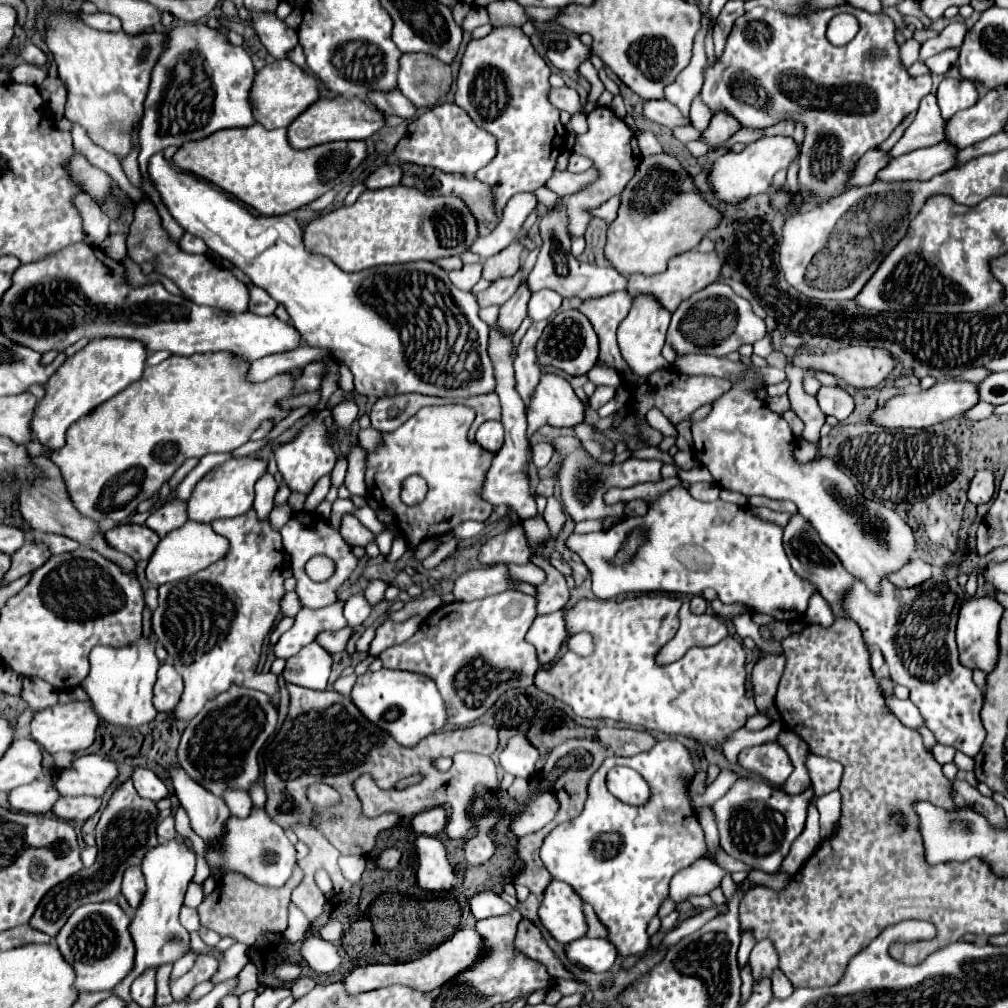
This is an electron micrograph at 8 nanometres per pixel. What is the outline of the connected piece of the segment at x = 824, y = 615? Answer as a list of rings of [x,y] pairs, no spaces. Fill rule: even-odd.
[[[812,594],[804,618],[806,618],[808,624],[822,624],[822,626],[828,626],[828,624],[832,624],[834,614],[832,614],[830,604],[828,604],[820,594]]]

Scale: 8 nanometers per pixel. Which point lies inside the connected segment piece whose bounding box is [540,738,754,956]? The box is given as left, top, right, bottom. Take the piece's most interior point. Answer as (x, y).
(620, 858)

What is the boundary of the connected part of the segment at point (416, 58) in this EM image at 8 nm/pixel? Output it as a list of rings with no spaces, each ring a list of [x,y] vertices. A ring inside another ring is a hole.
[[[424,52],[402,54],[398,60],[398,88],[416,108],[432,106],[444,98],[452,84],[450,66]]]

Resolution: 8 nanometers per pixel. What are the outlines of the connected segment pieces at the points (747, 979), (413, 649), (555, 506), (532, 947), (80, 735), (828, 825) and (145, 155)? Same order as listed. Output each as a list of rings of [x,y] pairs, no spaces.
[[[746,964],[742,968],[742,1002],[748,1000],[750,992],[752,992],[752,984],[754,984],[754,976],[752,976],[752,968],[750,964]]]
[[[518,590],[498,592],[474,602],[442,604],[422,622],[420,630],[410,640],[406,640],[404,644],[386,648],[380,654],[380,660],[384,668],[410,670],[434,680],[444,700],[444,708],[448,716],[446,724],[468,726],[474,720],[478,720],[498,700],[500,694],[504,694],[510,688],[518,688],[522,684],[526,688],[534,682],[534,674],[536,674],[536,668],[540,666],[540,660],[538,660],[536,648],[524,640],[524,634],[528,632],[534,618],[536,618],[536,608],[534,608],[532,596]]]
[[[554,496],[548,500],[548,504],[550,504],[552,512],[544,512],[544,520],[546,520],[546,524],[548,524],[550,532],[552,532],[552,534],[558,534],[558,532],[562,530],[564,522],[566,522],[566,516],[564,516],[562,504],[560,504]]]
[[[528,918],[520,920],[518,934],[514,938],[514,948],[518,952],[526,954],[530,960],[544,964],[552,978],[564,978],[564,980],[576,980],[578,978],[556,958],[556,954],[552,952],[552,948],[546,944],[544,936],[540,934],[540,930]]]
[[[74,700],[68,704],[54,704],[50,708],[40,710],[30,724],[30,732],[32,732],[32,738],[50,754],[64,752],[64,750],[78,752],[78,750],[86,750],[88,746],[92,746],[96,738],[98,722],[100,722],[100,716],[96,714],[92,700],[84,700],[84,702]]]
[[[838,790],[827,795],[810,799],[810,804],[814,804],[820,814],[820,839],[830,837],[834,824],[838,821],[841,813],[841,795]]]
[[[202,22],[178,24],[164,40],[162,56],[152,68],[150,90],[144,102],[144,116],[140,122],[140,170],[144,176],[144,190],[156,204],[162,228],[174,242],[180,242],[184,230],[168,214],[158,200],[158,192],[148,182],[146,164],[154,152],[168,146],[182,146],[188,140],[200,140],[222,128],[246,128],[254,124],[250,106],[250,88],[256,76],[252,58],[242,46],[234,46],[228,38]]]

